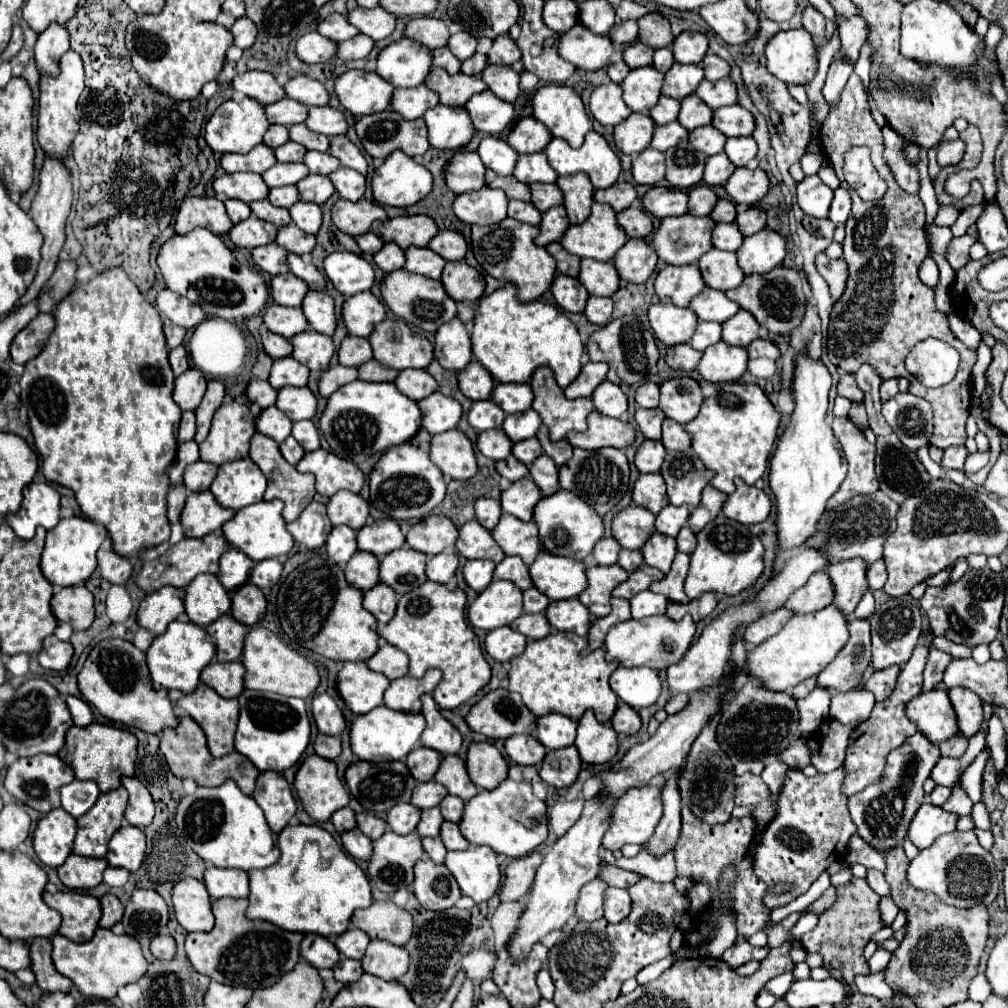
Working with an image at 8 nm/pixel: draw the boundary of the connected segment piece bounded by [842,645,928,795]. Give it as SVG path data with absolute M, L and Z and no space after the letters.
M916 645L910 661L902 667L902 671L898 675L898 683L896 683L894 693L886 701L876 703L872 715L852 731L850 743L848 743L848 749L846 749L846 761L844 761L848 775L846 775L842 791L846 795L854 795L854 793L866 789L866 785L880 781L884 777L882 773L884 773L884 767L886 767L888 753L892 749L896 749L898 745L902 745L910 735L914 735L918 731L914 721L910 721L906 717L906 703L920 693L922 671L924 671L926 659L928 659L928 649L924 645Z

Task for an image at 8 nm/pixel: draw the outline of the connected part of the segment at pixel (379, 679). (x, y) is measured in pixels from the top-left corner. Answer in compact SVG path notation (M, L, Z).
M362 661L344 663L338 673L338 691L346 707L356 715L368 713L374 707L382 705L382 697L388 685L388 677L382 677L382 673L374 673Z

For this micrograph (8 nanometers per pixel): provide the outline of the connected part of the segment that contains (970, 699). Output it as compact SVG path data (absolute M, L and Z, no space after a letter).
M954 687L948 691L952 707L958 715L958 727L960 727L960 735L962 737L972 737L982 719L984 719L984 711L982 711L982 699L976 693L970 693L970 689L962 689L962 687Z

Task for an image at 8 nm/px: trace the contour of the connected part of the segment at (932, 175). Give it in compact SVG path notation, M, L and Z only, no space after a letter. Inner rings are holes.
M932 147L928 150L928 176L932 182L937 177L941 169L941 167L937 163L936 155L937 155L936 147Z

